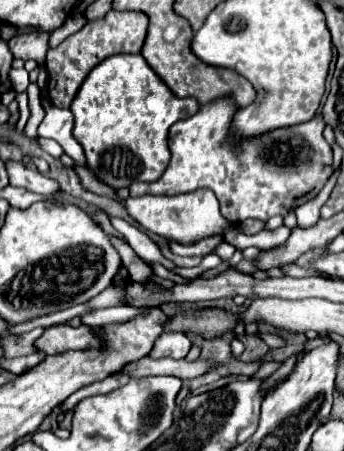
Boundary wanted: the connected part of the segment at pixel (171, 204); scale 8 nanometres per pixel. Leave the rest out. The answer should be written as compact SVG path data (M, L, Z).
M208 188L194 190L188 194L180 194L180 196L170 196L170 198L168 196L138 196L138 198L128 196L126 200L120 200L120 204L128 210L130 218L134 218L146 230L160 234L168 240L176 240L180 244L190 244L200 238L208 238L212 234L224 234L236 228L222 218L218 210L218 200L214 192Z

